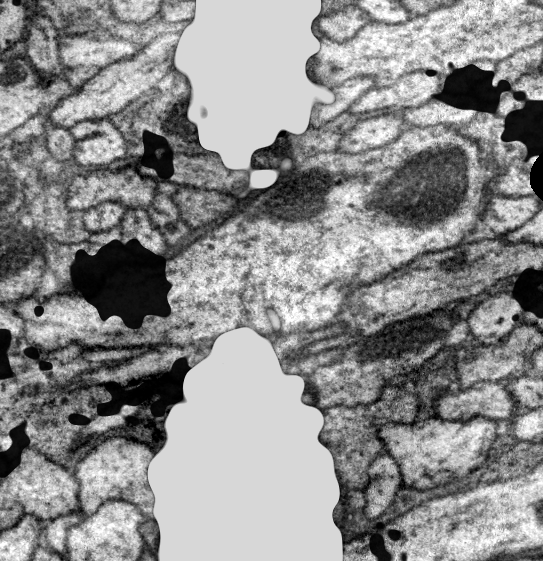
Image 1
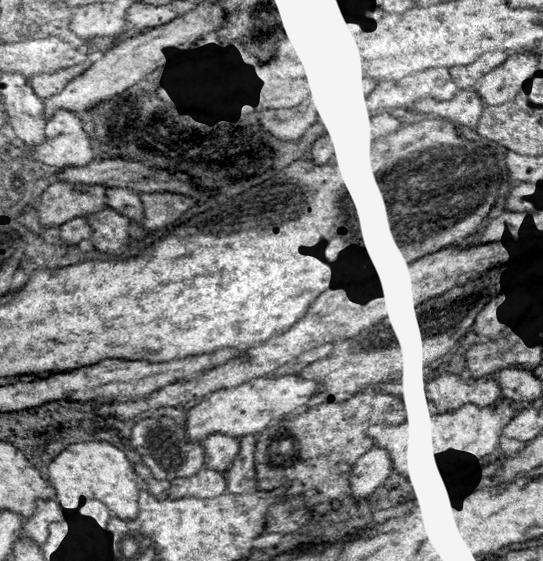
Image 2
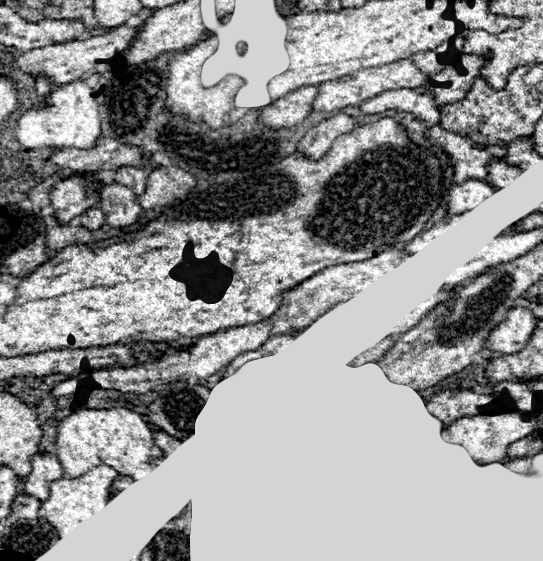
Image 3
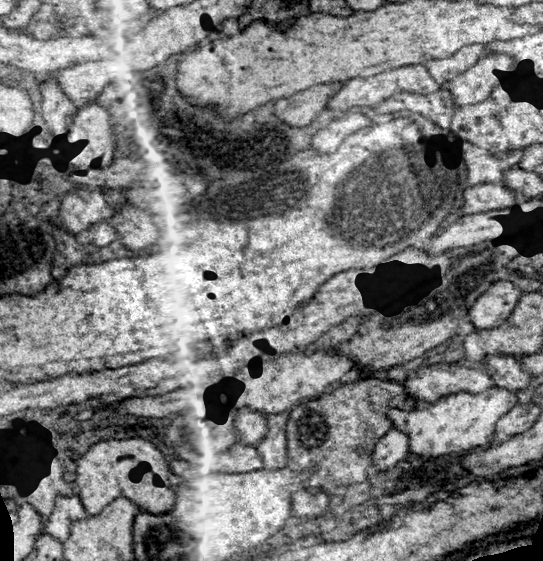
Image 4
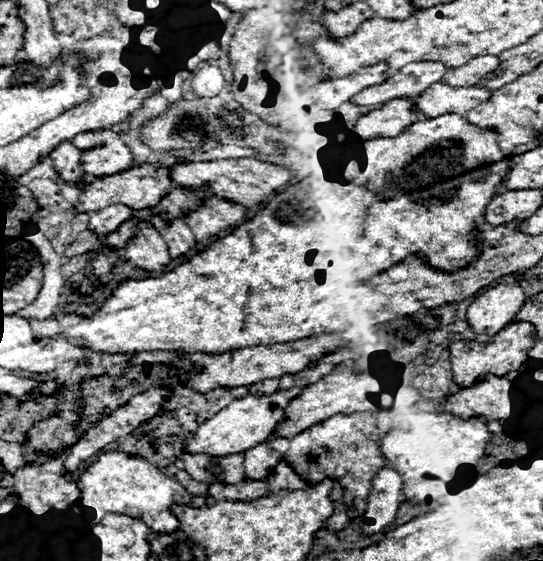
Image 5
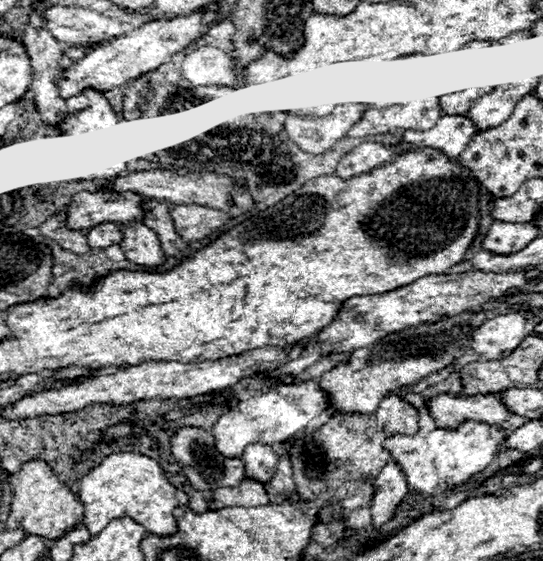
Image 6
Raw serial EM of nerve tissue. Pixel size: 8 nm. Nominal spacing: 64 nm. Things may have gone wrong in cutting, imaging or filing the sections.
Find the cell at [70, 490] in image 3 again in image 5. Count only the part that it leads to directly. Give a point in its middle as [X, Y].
[113, 557]

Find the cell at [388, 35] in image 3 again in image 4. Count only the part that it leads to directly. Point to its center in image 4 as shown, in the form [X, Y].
[237, 75]

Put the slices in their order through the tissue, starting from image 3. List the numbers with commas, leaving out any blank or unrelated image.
3, 4, 2, 6, 1, 5

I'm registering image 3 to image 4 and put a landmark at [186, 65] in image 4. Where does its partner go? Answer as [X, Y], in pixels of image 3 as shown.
[180, 64]

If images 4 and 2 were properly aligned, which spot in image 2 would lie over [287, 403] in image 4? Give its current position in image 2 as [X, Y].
[259, 421]

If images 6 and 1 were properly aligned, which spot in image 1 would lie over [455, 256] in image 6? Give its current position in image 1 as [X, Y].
[450, 232]

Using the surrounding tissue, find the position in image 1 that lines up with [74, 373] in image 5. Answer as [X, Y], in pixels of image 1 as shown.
[72, 365]

